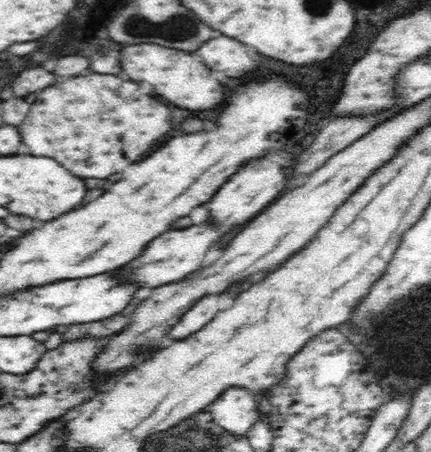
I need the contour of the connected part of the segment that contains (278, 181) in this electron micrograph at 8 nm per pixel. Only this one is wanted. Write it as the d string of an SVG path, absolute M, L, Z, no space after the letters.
M266 158L262 160L250 160L250 164L244 164L238 174L234 174L218 192L216 196L210 200L208 210L210 210L210 220L214 222L214 226L238 226L248 222L250 216L260 214L264 208L268 208L268 204L272 204L278 194L284 190L286 184L286 174L284 168L278 164L268 164Z

